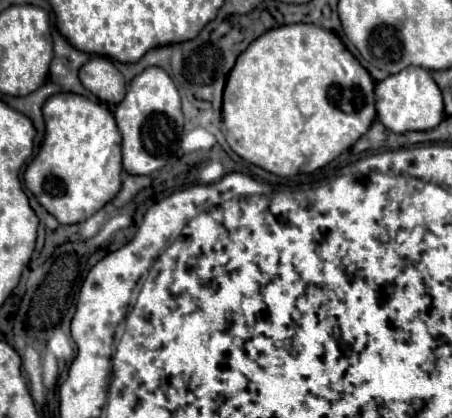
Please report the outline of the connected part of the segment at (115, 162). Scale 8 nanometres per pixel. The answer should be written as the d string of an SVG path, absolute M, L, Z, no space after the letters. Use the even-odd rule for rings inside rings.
M54 94L42 106L46 138L24 172L26 188L60 224L78 224L110 202L122 186L120 132L112 112L80 94Z

